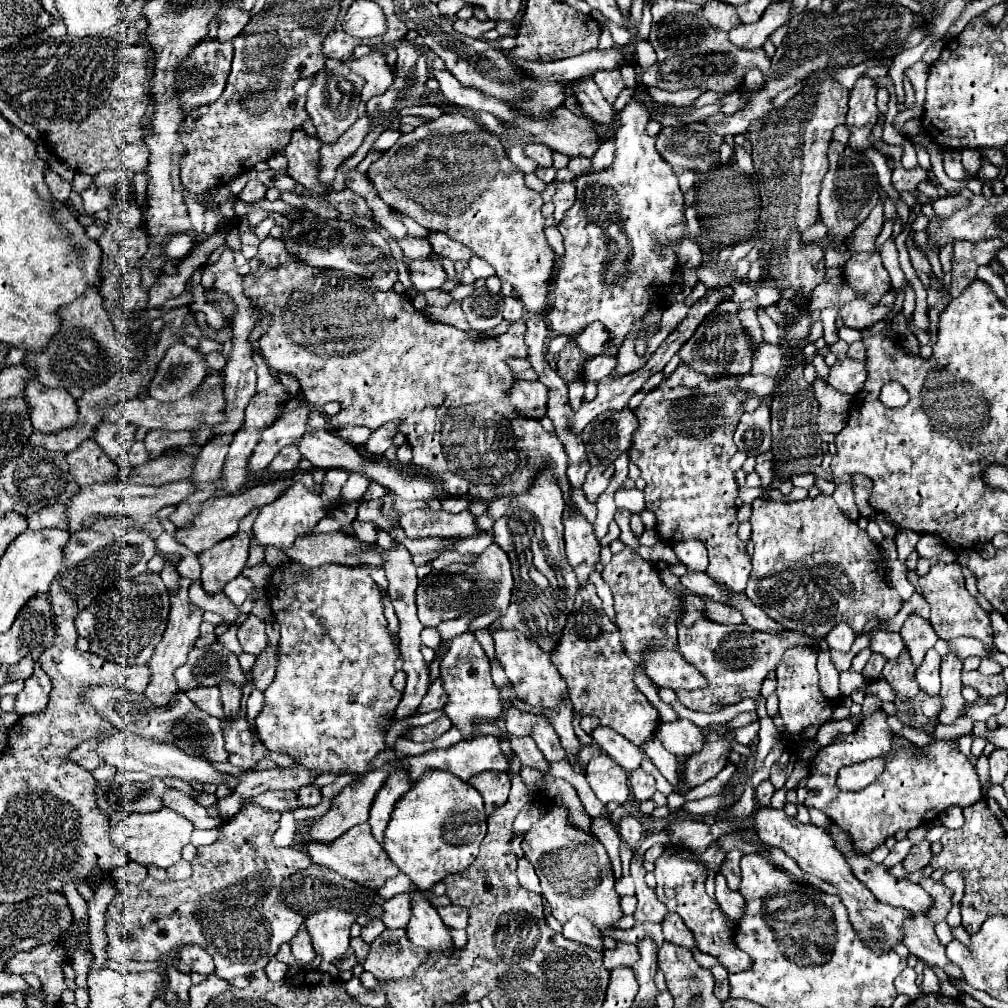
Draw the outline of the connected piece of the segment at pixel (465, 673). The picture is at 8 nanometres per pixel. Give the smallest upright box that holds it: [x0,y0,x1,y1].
[440,633,502,739]

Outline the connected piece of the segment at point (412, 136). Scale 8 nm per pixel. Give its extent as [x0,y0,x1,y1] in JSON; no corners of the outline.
[368,114,556,317]

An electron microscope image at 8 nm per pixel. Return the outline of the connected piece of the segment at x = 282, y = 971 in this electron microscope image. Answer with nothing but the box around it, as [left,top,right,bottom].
[265,957,288,981]

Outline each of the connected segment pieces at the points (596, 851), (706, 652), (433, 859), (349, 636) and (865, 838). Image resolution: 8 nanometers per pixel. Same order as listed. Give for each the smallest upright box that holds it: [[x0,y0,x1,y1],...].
[[522,793,622,929],[676,595,812,713],[384,771,486,891],[254,565,402,779],[804,709,982,853]]

